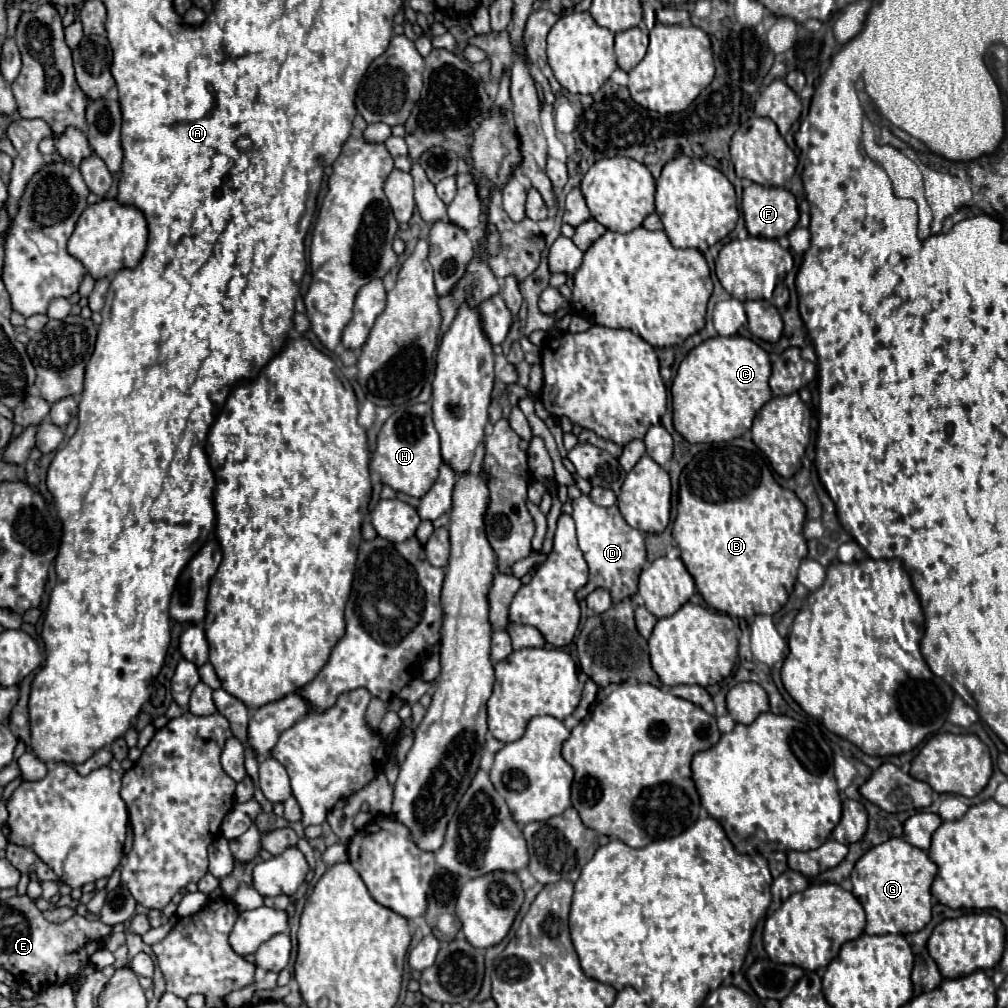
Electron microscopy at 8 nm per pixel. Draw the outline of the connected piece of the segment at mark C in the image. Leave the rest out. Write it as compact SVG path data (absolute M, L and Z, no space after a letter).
M713 337L689 351L679 365L673 395L673 425L689 443L723 443L751 429L755 413L771 401L769 355L751 339Z

